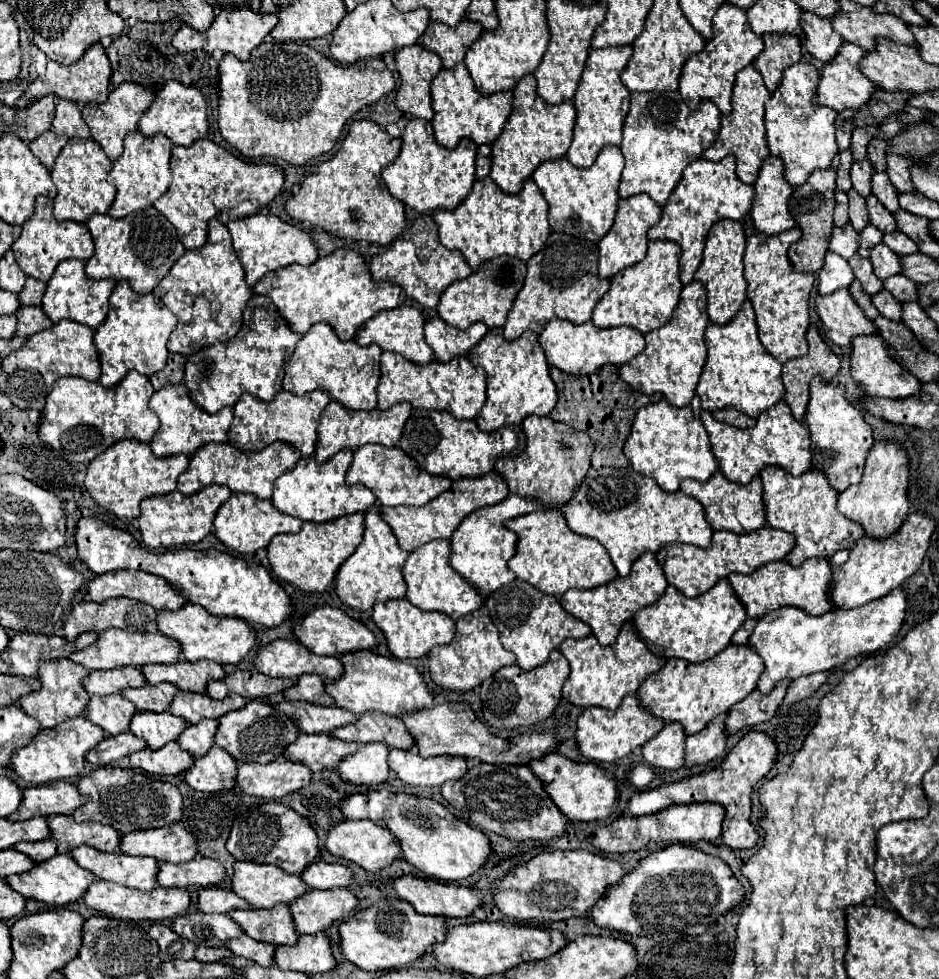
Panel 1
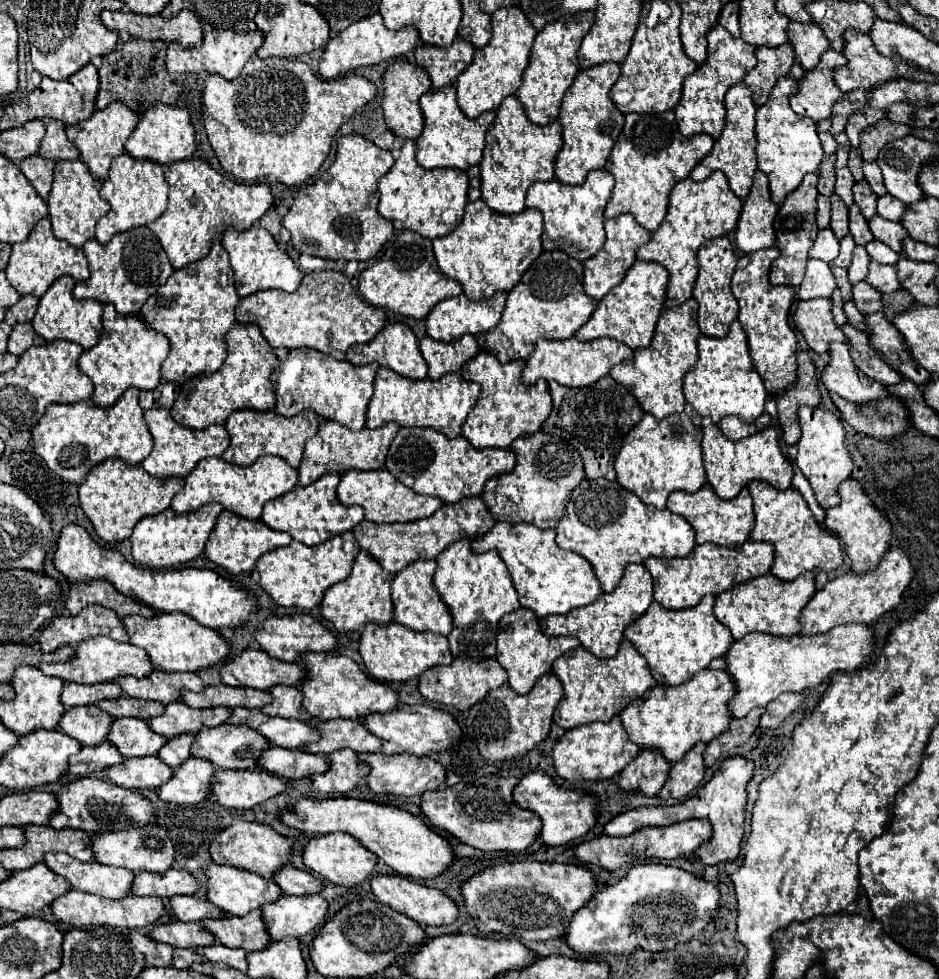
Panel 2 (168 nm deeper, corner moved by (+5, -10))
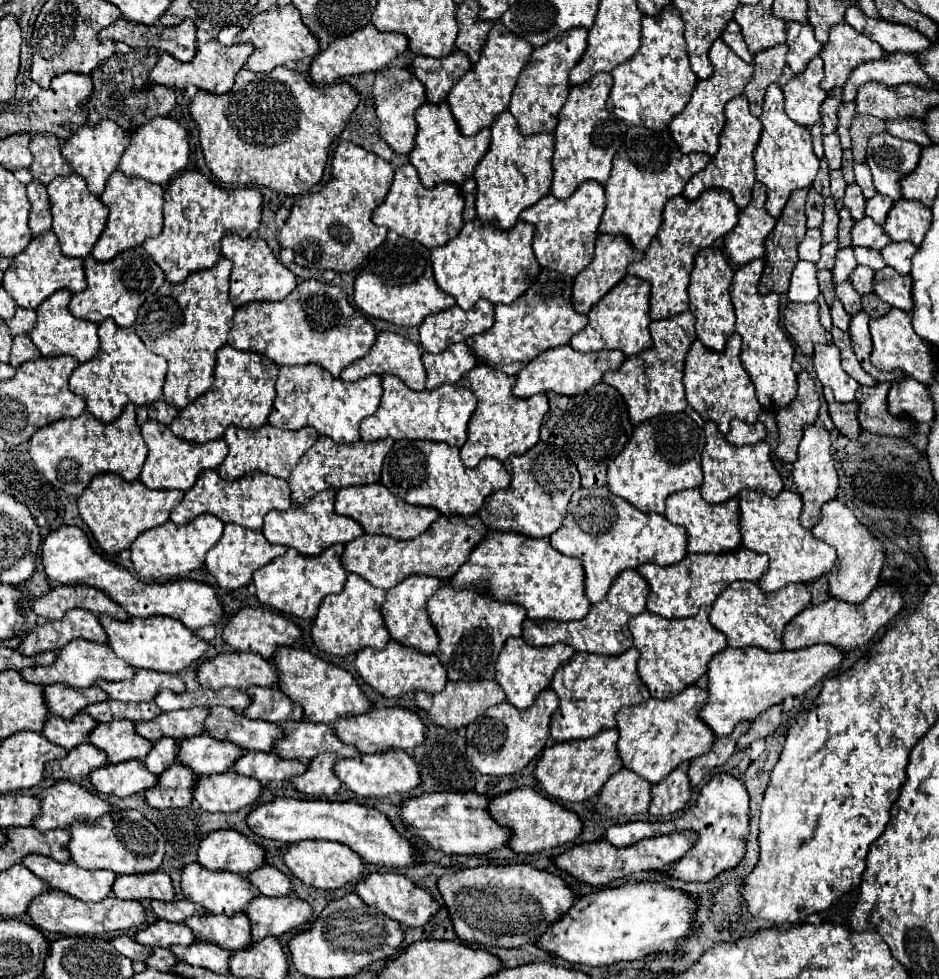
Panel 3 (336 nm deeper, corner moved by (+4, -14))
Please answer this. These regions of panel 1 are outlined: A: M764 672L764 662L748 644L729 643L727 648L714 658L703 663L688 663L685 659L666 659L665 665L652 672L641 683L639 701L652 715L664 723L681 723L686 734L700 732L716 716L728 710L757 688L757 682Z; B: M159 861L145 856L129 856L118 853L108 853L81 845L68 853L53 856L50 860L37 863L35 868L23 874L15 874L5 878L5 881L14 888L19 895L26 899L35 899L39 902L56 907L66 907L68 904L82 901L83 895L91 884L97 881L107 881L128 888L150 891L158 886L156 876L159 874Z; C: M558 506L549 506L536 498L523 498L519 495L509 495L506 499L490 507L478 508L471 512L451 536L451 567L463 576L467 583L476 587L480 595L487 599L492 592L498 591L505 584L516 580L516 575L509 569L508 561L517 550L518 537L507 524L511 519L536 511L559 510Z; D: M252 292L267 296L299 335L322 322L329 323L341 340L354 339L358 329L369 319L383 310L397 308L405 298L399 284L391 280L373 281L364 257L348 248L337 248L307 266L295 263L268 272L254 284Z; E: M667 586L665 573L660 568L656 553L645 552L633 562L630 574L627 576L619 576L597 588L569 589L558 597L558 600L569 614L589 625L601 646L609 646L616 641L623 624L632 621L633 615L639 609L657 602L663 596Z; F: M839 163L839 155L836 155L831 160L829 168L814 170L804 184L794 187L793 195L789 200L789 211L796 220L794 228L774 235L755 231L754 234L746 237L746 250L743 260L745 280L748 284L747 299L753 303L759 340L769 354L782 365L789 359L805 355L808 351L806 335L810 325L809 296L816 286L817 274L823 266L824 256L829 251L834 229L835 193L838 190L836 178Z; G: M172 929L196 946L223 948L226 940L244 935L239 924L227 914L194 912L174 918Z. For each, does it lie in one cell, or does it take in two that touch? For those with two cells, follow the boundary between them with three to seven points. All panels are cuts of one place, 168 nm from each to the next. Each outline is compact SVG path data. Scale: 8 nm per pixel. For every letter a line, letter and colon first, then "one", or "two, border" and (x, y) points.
A: one
B: two, border (69, 852), (80, 866), (84, 867), (98, 880)
C: one
D: one
E: one
F: two, border (796, 225), (801, 235), (787, 250), (788, 259), (796, 271), (806, 271), (816, 276)
G: one

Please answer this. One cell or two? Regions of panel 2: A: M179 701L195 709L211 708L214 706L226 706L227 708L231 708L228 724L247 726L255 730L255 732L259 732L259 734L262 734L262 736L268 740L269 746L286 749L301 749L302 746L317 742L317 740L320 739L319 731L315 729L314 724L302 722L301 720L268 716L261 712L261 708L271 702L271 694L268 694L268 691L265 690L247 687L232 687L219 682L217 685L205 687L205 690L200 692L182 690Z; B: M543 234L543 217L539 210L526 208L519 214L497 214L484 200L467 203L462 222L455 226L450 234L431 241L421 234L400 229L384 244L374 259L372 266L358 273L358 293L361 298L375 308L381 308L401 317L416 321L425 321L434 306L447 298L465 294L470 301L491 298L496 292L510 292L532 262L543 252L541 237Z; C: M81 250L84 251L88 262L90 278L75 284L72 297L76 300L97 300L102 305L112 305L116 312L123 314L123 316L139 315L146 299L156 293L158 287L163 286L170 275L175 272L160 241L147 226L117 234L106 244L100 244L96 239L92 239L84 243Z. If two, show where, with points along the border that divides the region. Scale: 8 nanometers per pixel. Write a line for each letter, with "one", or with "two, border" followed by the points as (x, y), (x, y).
A: two, border (231, 709), (242, 706), (260, 710)
B: two, border (433, 241), (432, 250), (435, 264), (443, 273), (454, 279), (461, 286), (463, 292)
C: one

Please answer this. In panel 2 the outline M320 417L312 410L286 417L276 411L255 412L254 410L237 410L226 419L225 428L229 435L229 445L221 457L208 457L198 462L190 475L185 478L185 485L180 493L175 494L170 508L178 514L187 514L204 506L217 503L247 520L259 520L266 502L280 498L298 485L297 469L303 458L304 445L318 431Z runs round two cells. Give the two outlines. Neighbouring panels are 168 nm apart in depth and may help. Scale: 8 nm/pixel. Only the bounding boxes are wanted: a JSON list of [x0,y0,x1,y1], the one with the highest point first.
[[221,410,320,469],[170,456,297,520]]

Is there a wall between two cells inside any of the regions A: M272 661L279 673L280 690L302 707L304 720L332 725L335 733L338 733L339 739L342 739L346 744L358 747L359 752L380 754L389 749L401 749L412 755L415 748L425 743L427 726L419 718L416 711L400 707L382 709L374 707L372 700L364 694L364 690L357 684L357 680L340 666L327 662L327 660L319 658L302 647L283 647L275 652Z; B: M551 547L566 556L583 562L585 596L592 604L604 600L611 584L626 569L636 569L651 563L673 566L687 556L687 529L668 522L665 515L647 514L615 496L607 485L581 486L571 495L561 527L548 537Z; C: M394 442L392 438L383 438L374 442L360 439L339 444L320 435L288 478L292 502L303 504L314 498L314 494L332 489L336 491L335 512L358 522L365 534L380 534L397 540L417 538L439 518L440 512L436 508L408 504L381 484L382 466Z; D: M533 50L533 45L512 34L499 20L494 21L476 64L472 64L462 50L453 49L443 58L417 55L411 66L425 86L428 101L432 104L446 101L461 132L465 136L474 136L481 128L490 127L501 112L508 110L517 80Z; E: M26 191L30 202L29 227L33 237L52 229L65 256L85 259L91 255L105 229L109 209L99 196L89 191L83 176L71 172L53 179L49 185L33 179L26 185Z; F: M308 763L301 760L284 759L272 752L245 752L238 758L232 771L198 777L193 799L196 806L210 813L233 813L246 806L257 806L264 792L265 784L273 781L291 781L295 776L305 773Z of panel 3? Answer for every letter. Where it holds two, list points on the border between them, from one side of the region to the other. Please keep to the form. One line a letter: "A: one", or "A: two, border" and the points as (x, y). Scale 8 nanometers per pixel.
A: two, border (373, 707), (359, 715), (341, 717), (332, 725)
B: one
C: two, border (380, 481), (349, 485), (335, 490)
D: two, border (472, 64), (450, 88), (446, 95), (446, 100)
E: two, border (48, 185), (46, 187), (46, 194), (50, 204), (52, 228)
F: two, border (232, 771), (254, 777), (264, 784)

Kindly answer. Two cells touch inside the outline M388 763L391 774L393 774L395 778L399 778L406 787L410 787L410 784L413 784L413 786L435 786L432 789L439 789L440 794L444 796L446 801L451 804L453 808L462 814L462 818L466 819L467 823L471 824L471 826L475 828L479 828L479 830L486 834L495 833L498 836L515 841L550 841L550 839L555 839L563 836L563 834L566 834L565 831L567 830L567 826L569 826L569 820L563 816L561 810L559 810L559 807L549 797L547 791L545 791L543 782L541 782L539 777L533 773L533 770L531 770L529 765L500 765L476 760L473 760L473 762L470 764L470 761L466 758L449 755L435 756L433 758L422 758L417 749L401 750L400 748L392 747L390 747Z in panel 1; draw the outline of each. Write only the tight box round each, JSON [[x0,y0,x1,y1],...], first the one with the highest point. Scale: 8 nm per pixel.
[[388,747,470,789],[439,760,569,841]]

